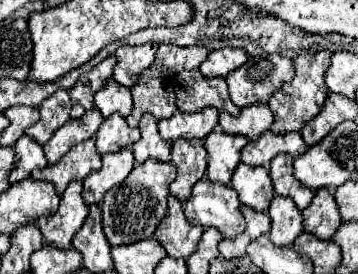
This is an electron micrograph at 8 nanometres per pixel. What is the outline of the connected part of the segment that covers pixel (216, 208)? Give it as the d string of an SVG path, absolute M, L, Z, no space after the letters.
M200 179L194 185L192 195L184 203L184 215L192 225L216 227L228 239L240 235L246 227L238 193L228 185L208 179Z

